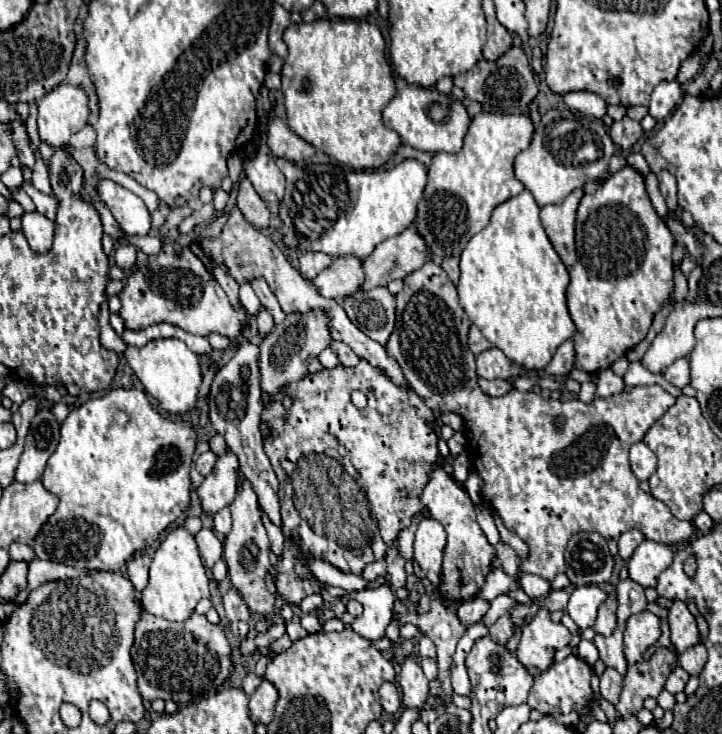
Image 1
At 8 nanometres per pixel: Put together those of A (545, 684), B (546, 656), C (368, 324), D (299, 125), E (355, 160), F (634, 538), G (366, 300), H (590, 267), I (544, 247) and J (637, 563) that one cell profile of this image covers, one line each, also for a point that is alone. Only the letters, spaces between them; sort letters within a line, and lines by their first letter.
A
B
C G
D E
F
H
I
J

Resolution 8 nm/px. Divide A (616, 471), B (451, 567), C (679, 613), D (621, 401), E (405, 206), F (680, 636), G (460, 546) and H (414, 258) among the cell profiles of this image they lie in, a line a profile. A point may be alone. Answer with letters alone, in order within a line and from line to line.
A D
B G
C F
E
H

